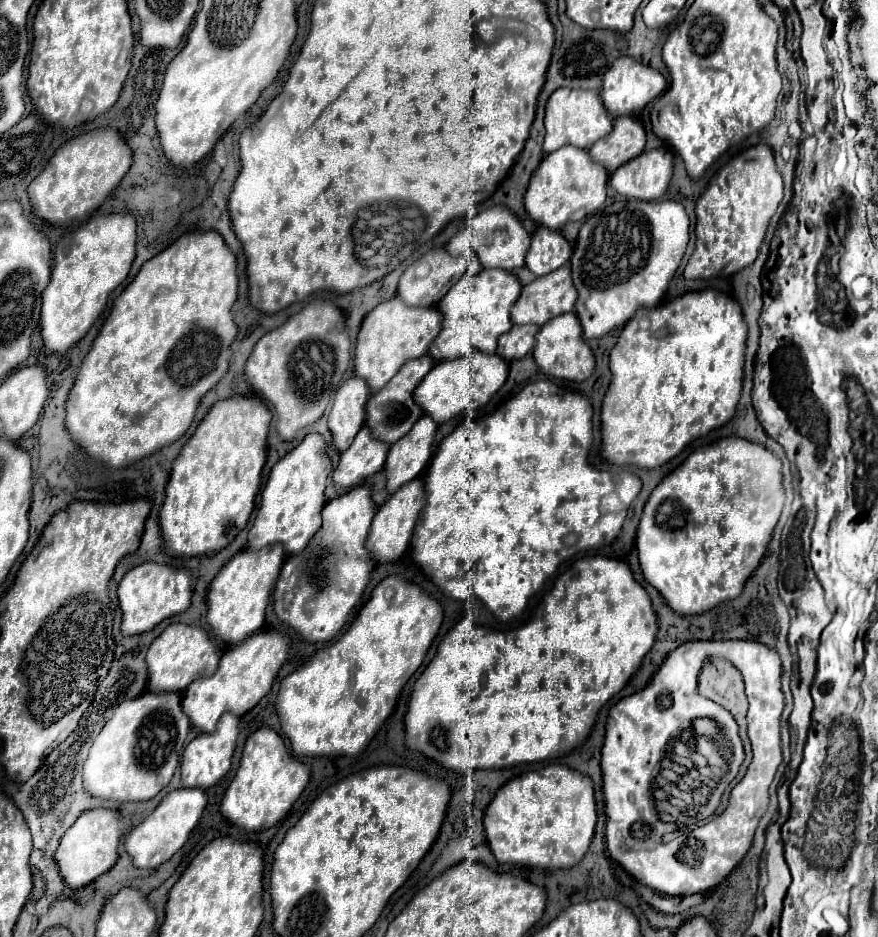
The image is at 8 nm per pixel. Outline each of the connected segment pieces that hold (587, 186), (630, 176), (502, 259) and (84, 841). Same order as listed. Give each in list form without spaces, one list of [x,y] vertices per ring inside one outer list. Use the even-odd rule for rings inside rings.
[[[566,145],[542,159],[524,193],[524,207],[536,223],[558,231],[568,221],[580,221],[596,213],[606,201],[606,183],[606,169],[594,163],[586,149]]]
[[[662,147],[646,151],[610,175],[610,187],[620,195],[654,201],[668,189],[672,177],[672,151]]]
[[[496,205],[496,207],[480,211],[472,219],[472,231],[474,231],[472,245],[474,245],[474,251],[476,251],[484,269],[494,267],[494,269],[514,271],[524,265],[524,257],[530,249],[530,235],[526,233],[526,229],[518,221],[518,217],[514,213],[510,213],[506,207]]]
[[[90,809],[90,811],[82,813],[76,819],[76,823],[60,839],[60,845],[58,845],[56,855],[54,855],[64,883],[72,889],[78,889],[78,887],[92,883],[108,869],[112,869],[116,859],[118,859],[118,843],[120,843],[126,829],[128,829],[128,825],[124,823],[120,811]]]

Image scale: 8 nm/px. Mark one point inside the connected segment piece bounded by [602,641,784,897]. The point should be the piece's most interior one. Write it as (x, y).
(639, 727)

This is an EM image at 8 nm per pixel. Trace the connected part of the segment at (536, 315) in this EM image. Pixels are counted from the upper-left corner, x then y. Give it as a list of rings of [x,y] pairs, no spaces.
[[[564,265],[550,275],[534,279],[530,285],[522,287],[522,295],[512,307],[512,323],[532,323],[544,325],[552,317],[574,311],[576,289],[572,283],[570,267]]]

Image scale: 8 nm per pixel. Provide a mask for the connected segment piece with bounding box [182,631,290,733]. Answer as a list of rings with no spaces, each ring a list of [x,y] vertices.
[[[258,631],[246,641],[230,647],[222,655],[220,665],[212,677],[198,679],[188,685],[182,699],[182,707],[184,713],[190,717],[190,723],[204,733],[212,733],[222,713],[248,713],[270,691],[276,673],[288,659],[288,647],[290,639],[276,631]]]

